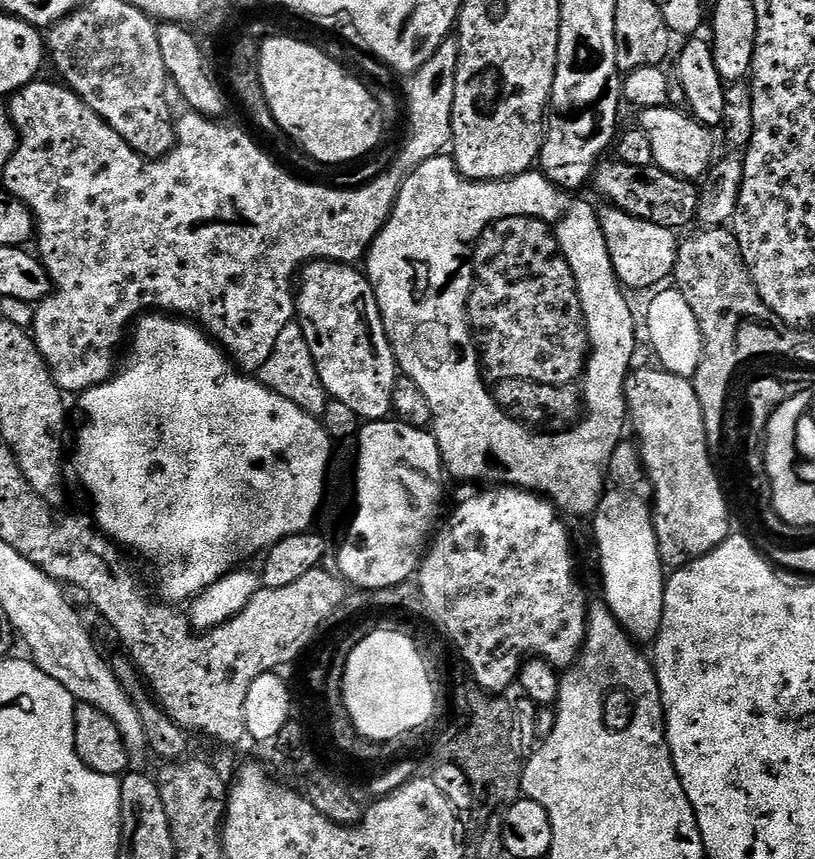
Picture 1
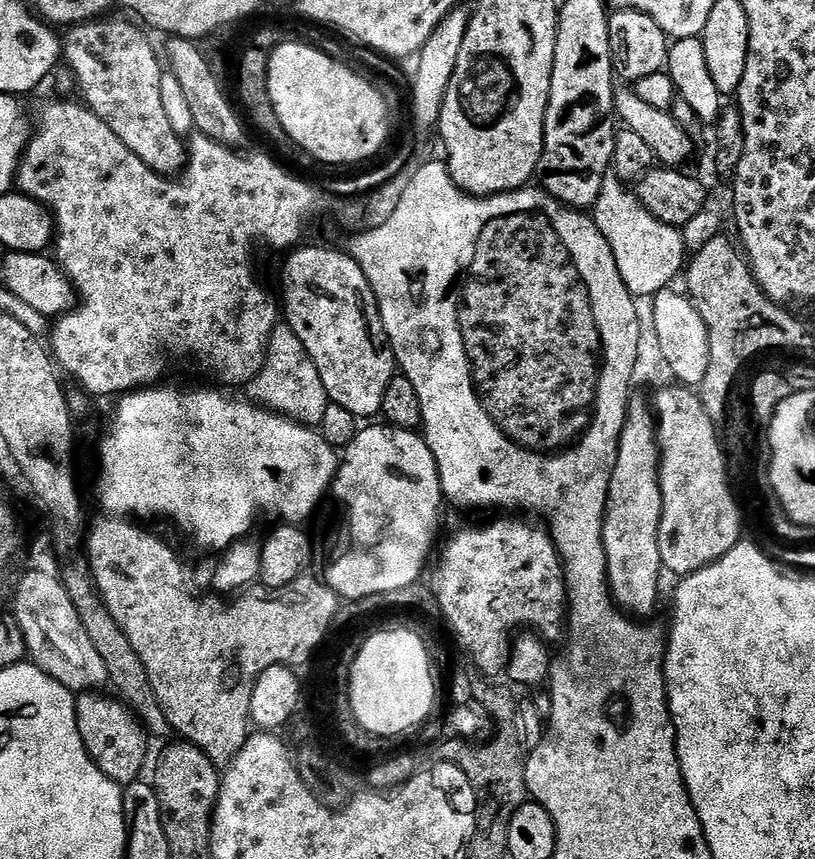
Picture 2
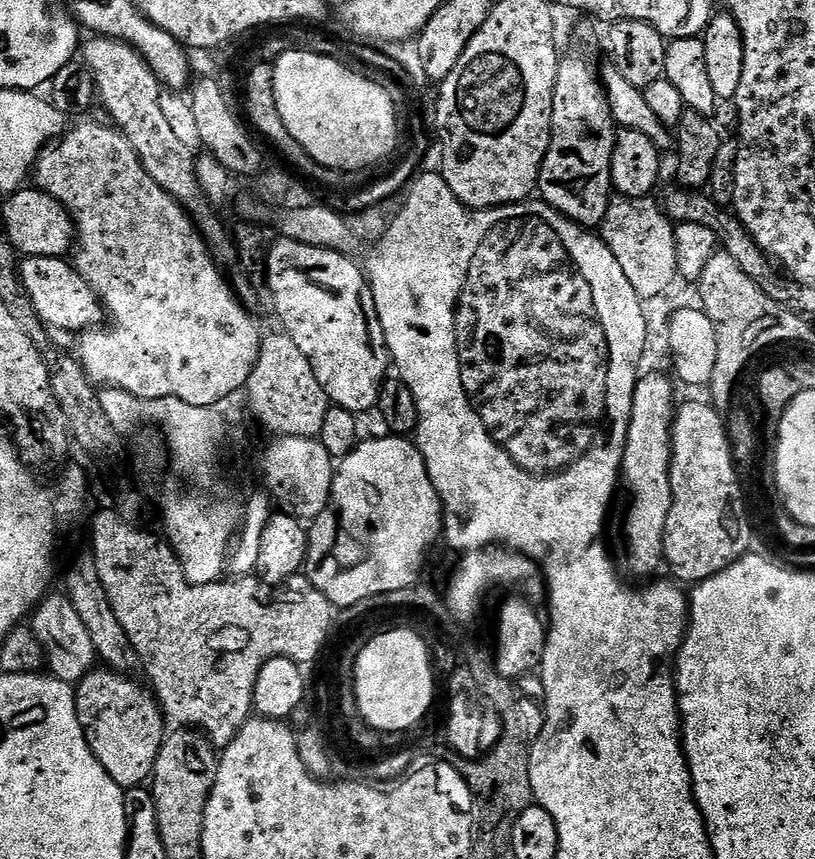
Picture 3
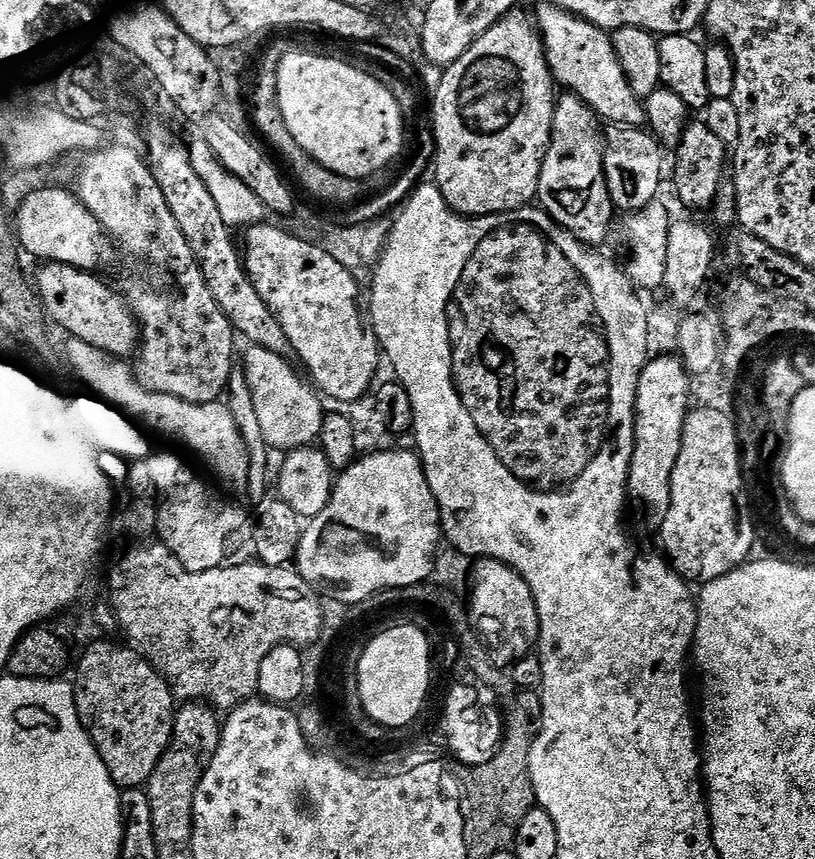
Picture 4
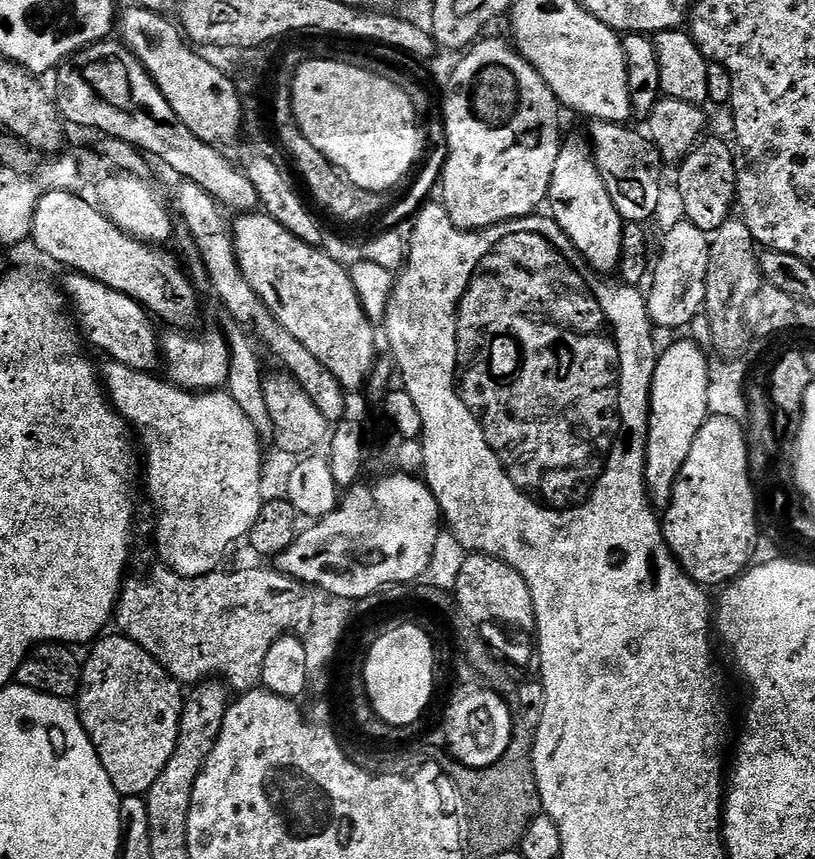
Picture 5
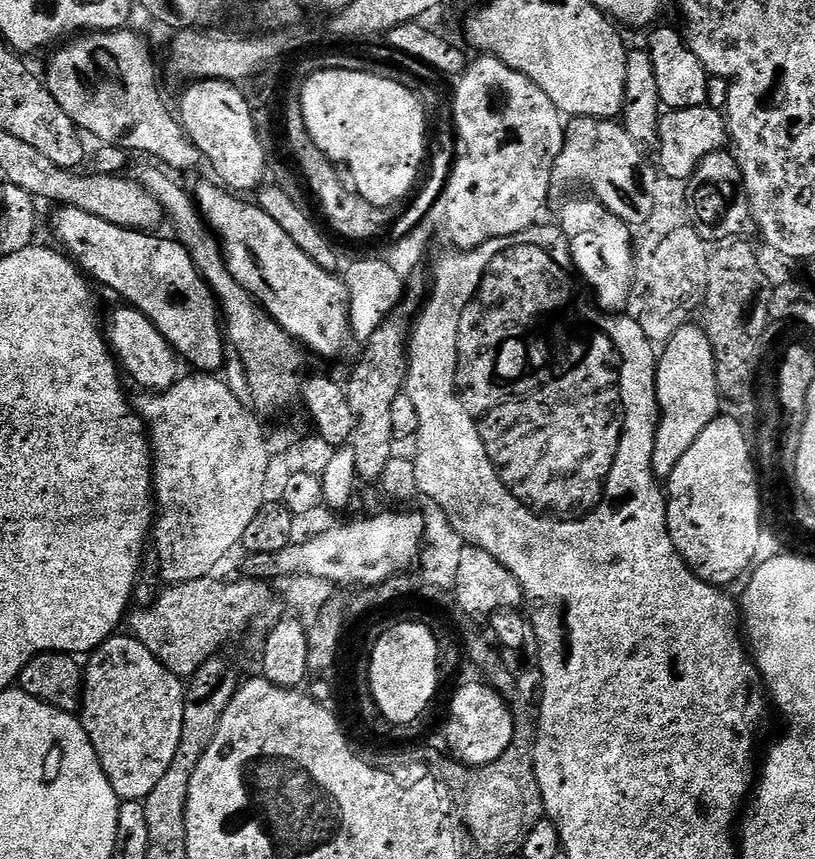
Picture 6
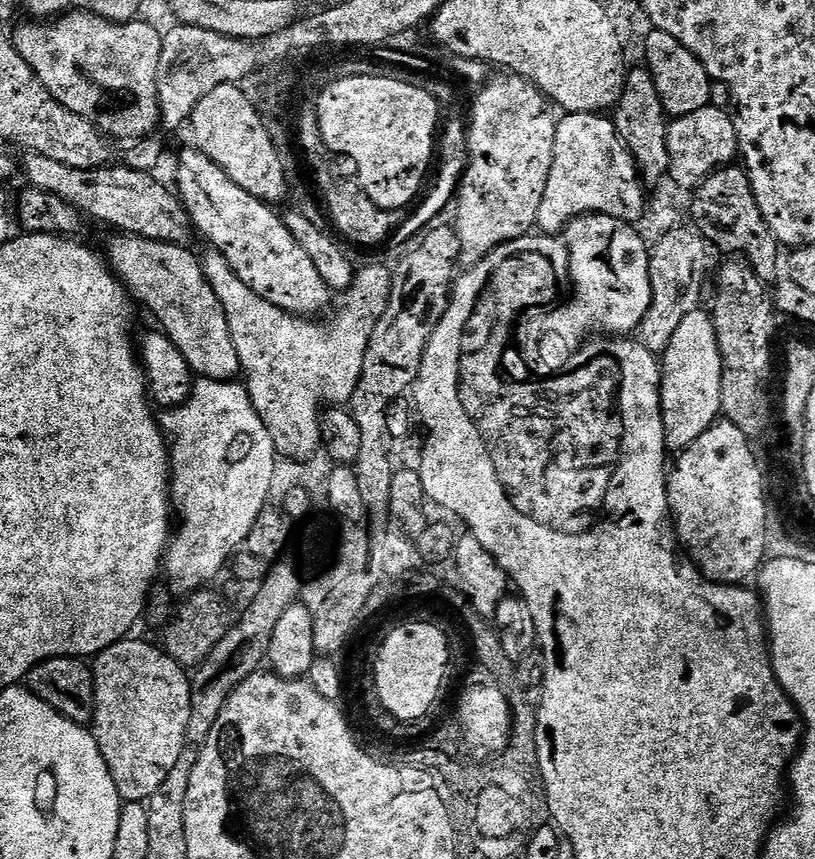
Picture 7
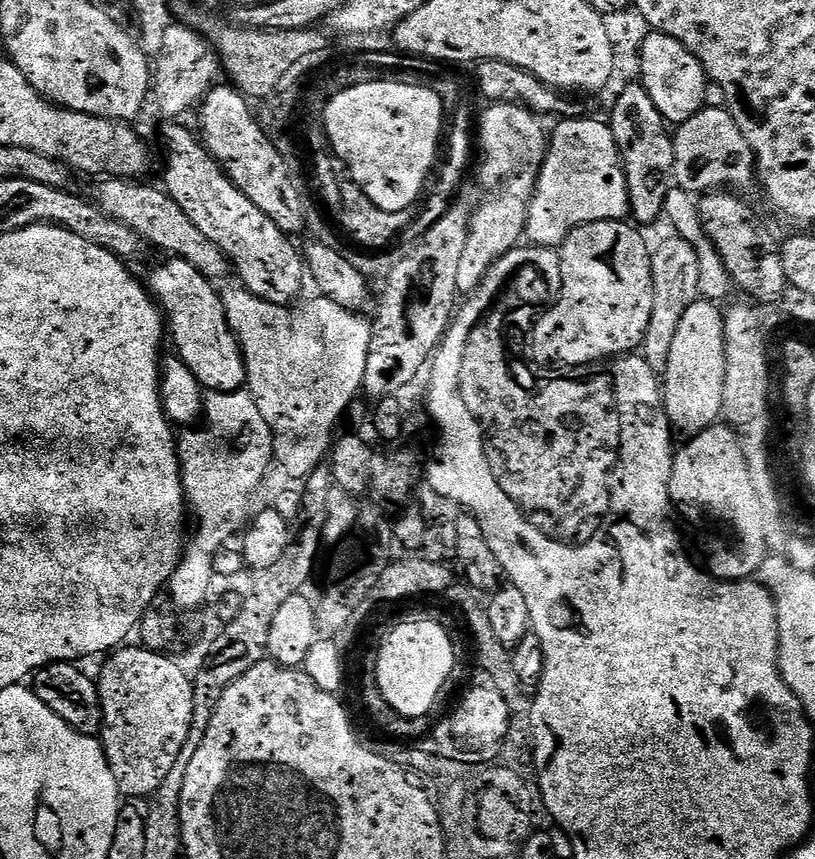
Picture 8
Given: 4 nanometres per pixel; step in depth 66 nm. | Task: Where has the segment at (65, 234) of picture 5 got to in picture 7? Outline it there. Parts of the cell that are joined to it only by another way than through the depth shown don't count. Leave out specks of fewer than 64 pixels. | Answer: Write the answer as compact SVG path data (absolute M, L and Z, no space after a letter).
M125 234L113 235L108 244L106 260L113 272L120 277L121 284L137 301L140 300L156 315L159 327L182 350L186 362L192 367L197 377L206 379L235 381L241 375L238 350L234 350L234 338L230 334L230 326L226 322L226 314L222 310L222 302L218 302L218 294L204 277L202 260L191 252L192 248L183 244L164 243L162 241L144 240L140 236Z

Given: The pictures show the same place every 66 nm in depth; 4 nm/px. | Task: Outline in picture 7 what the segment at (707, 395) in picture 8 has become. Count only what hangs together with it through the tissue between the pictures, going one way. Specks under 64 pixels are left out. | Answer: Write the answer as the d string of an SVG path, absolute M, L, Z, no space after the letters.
M704 310L686 314L682 326L674 330L670 346L662 353L660 405L664 407L664 429L668 432L669 449L689 448L707 428L721 419L723 373L724 359L711 315Z

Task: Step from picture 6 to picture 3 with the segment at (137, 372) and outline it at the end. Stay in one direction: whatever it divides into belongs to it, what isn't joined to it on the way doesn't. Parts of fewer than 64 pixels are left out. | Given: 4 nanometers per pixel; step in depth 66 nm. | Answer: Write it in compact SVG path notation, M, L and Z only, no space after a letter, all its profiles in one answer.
M30 256L21 259L19 276L25 295L45 325L62 327L63 330L79 334L90 328L99 328L105 323L104 305L86 278L82 278L67 259L58 256Z

